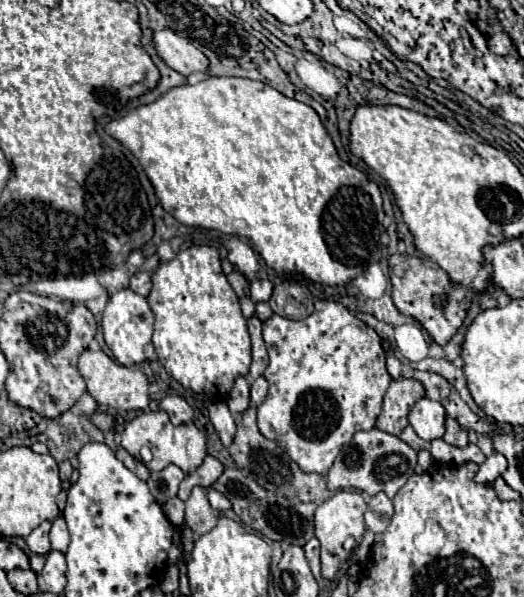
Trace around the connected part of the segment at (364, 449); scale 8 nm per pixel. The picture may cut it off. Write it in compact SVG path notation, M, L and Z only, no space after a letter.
M376 427L370 431L360 431L352 439L352 443L342 447L332 469L326 473L328 489L338 491L338 489L354 487L368 495L376 495L376 493L384 491L388 497L394 497L396 491L408 481L408 477L414 475L416 455L418 455L418 451L412 449L410 445L406 445L396 435L384 433Z

